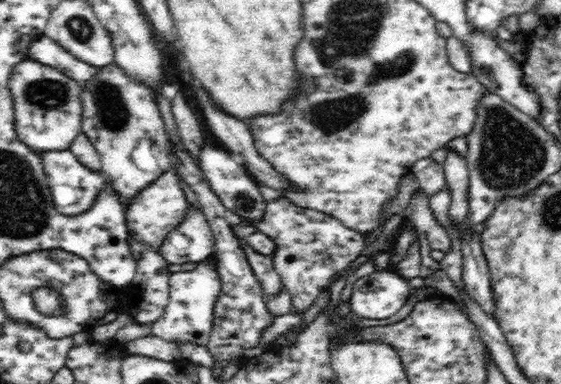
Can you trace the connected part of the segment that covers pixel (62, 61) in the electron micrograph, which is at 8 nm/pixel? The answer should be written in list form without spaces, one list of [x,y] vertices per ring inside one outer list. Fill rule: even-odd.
[[[45,35],[31,41],[28,47],[28,57],[54,70],[59,70],[80,84],[91,79],[99,69],[99,67],[79,61],[55,40]]]

